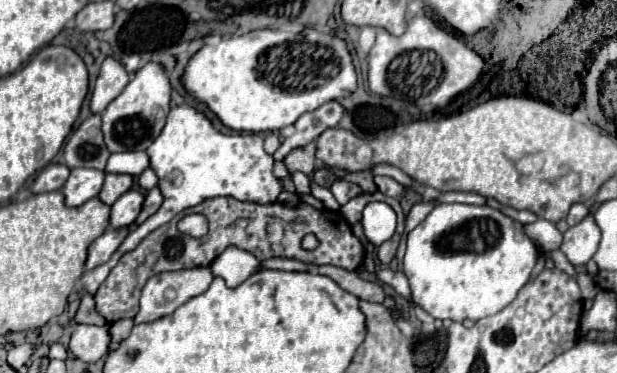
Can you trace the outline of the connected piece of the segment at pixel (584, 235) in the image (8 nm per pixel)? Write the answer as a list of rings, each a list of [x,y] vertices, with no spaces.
[[[588,214],[582,222],[564,232],[564,242],[560,250],[574,266],[582,266],[594,256],[594,252],[598,250],[598,242],[600,242],[600,228],[594,216]]]

